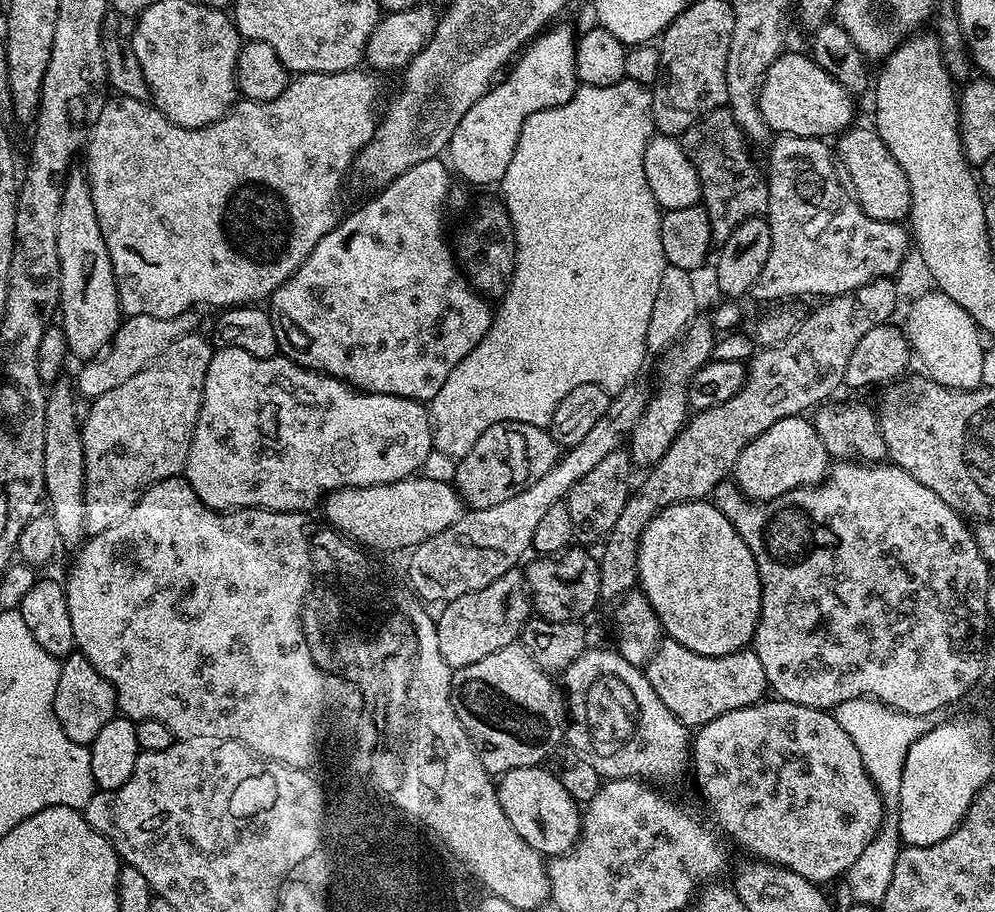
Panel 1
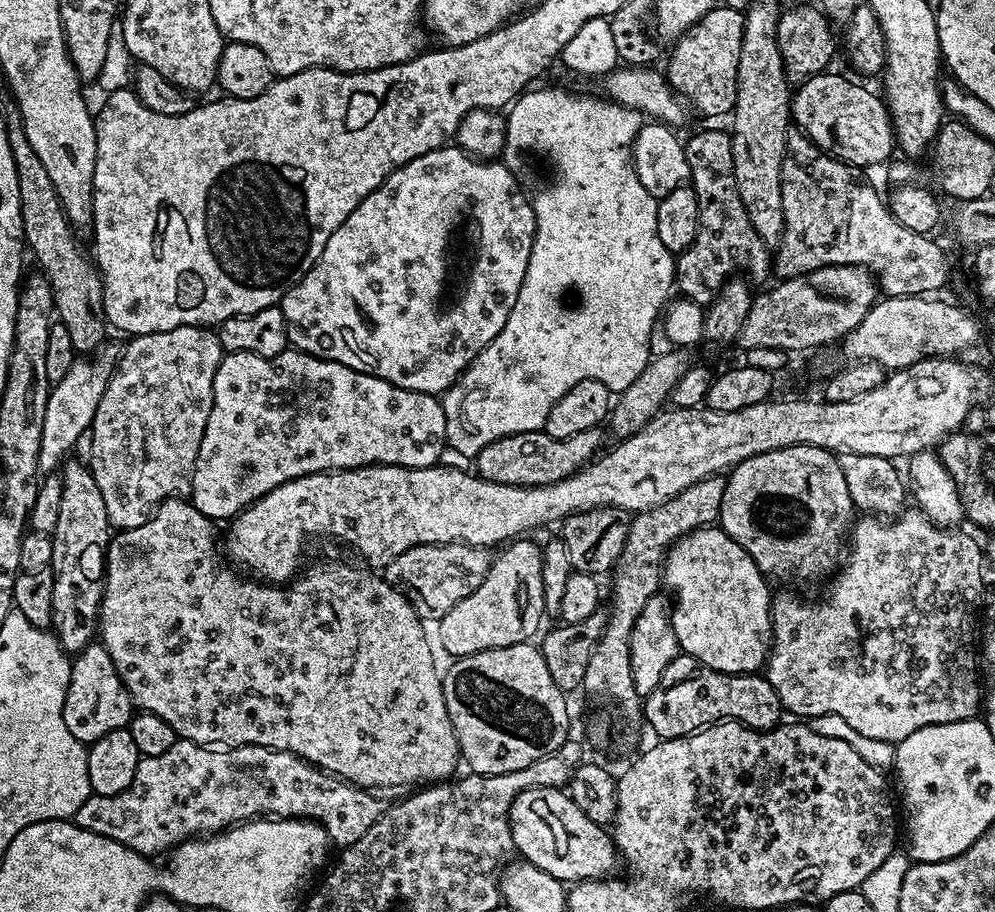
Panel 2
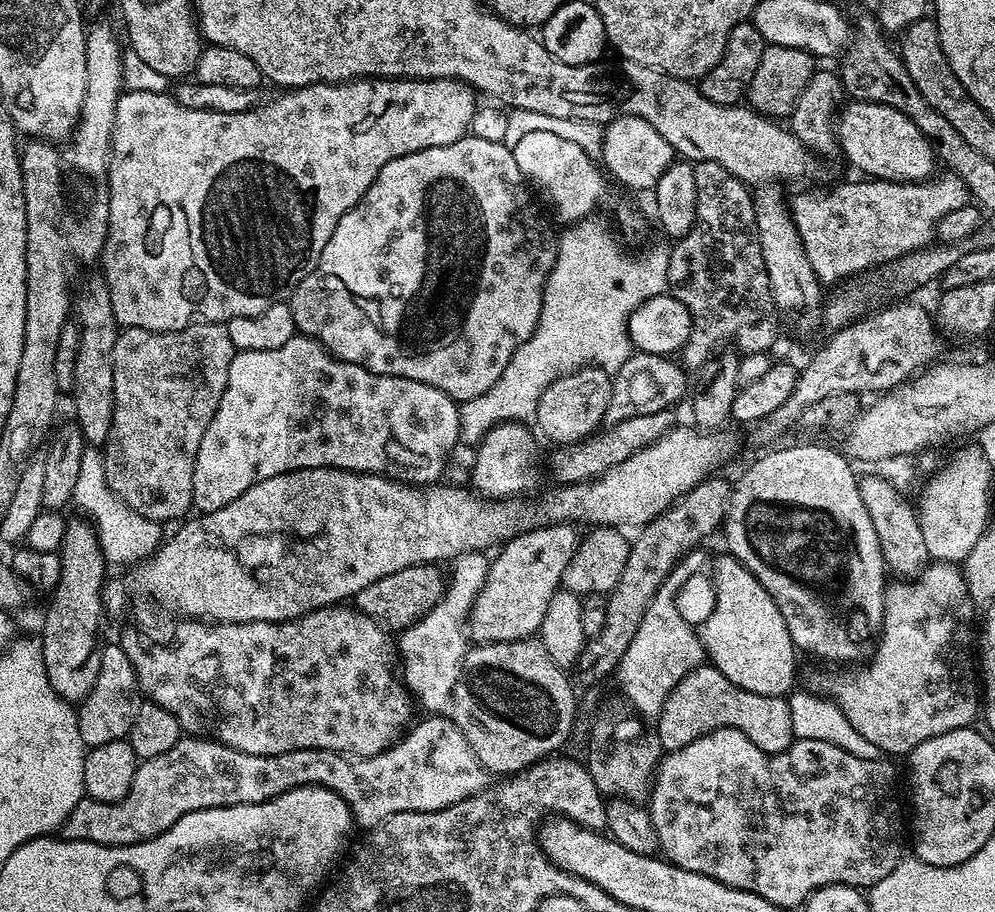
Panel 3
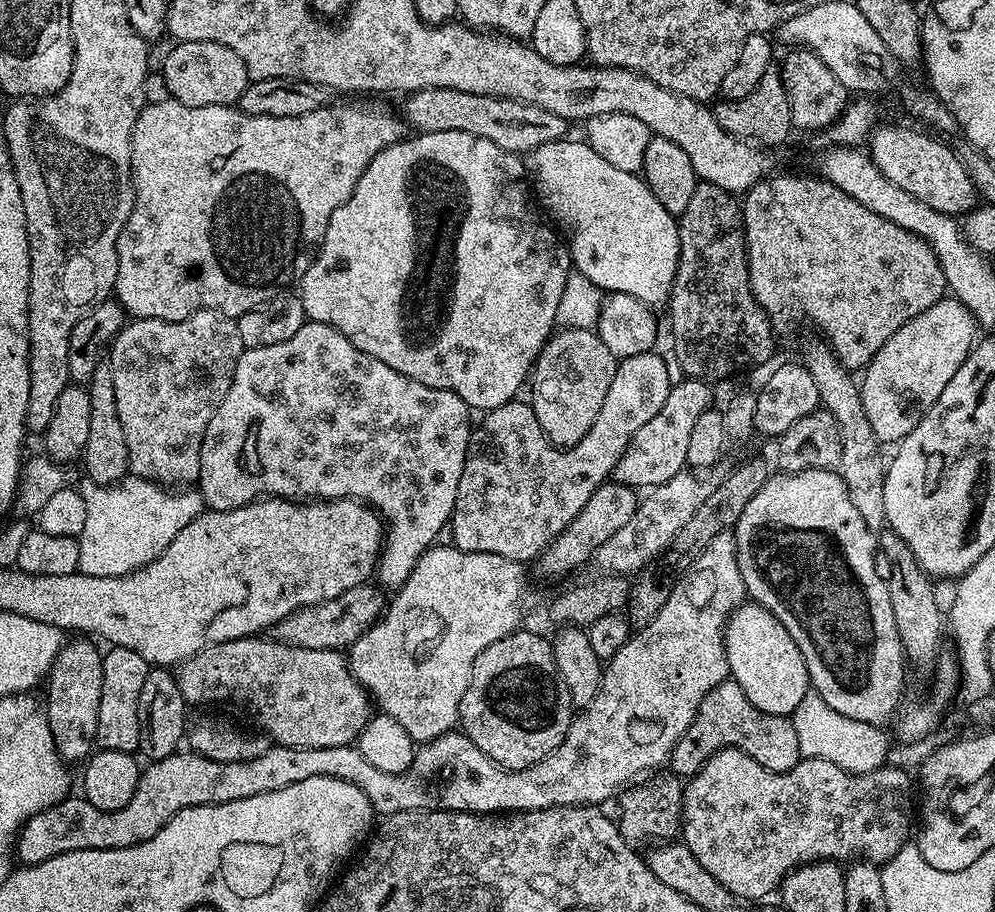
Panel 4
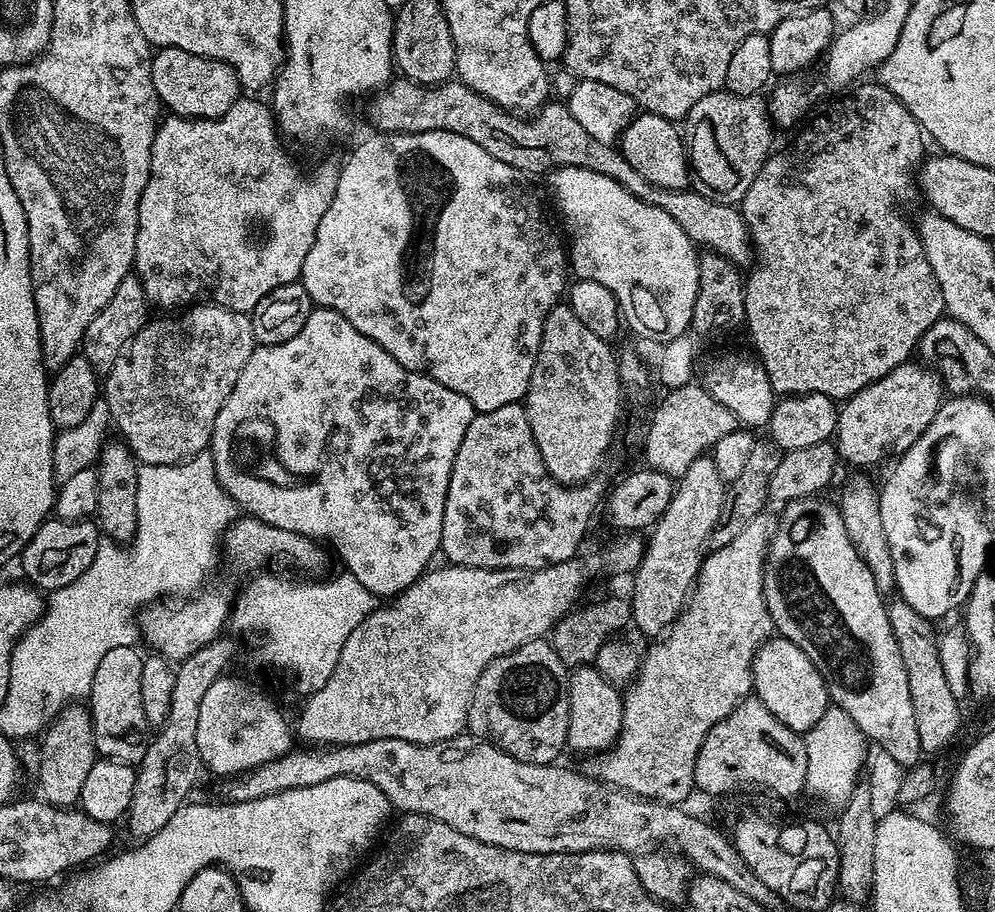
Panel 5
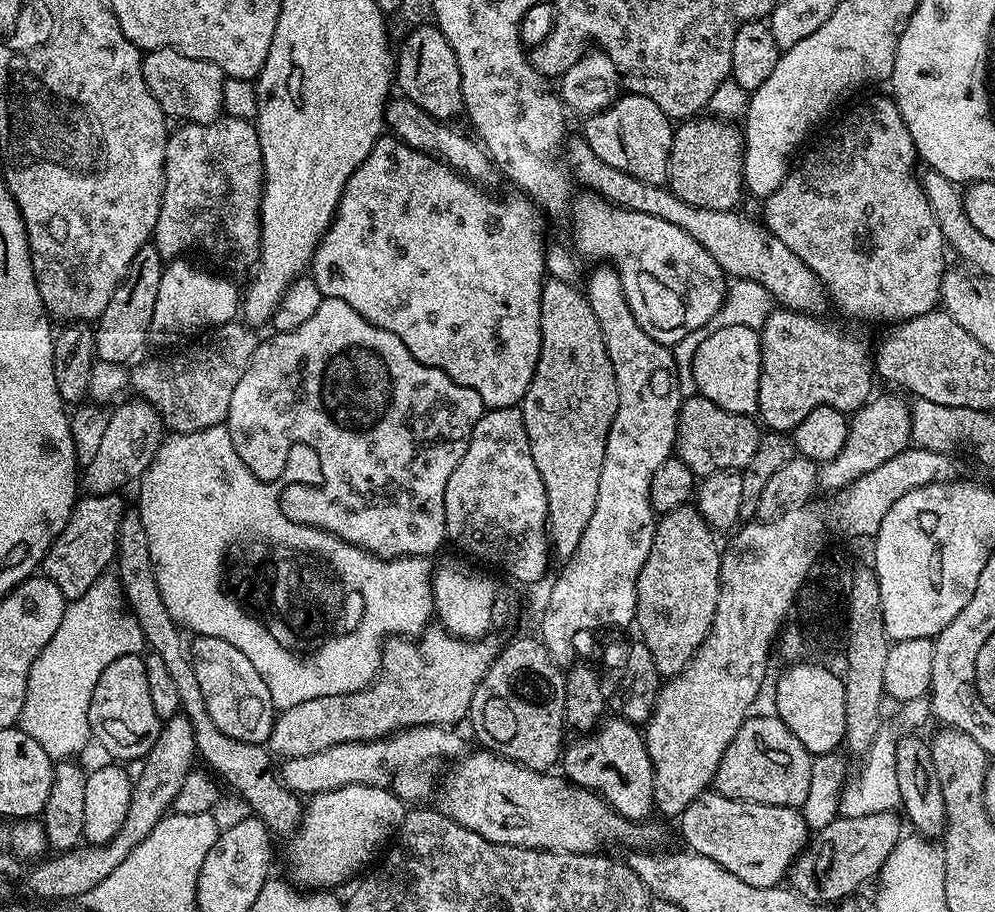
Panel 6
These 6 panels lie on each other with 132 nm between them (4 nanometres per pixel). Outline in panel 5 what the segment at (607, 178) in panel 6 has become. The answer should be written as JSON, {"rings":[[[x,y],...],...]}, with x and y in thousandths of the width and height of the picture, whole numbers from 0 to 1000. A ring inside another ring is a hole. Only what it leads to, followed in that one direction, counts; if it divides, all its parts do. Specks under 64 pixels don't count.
{"rings":[[[398,86],[381,98],[370,112],[370,132],[378,145],[448,143],[452,147],[464,147],[472,151],[472,156],[480,156],[484,164],[496,169],[501,178],[509,178],[509,182],[517,182],[528,191],[550,191],[557,184],[569,182],[581,182],[597,186],[597,191],[609,191],[609,195],[617,195],[617,200],[633,208],[637,217],[645,217],[645,221],[669,230],[669,235],[673,235],[673,239],[685,248],[696,268],[705,273],[721,276],[741,292],[751,291],[757,284],[758,273],[743,227],[723,224],[697,208],[682,211],[651,202],[649,195],[645,195],[645,191],[641,191],[641,186],[637,186],[637,182],[633,182],[633,178],[623,170],[622,161],[601,156],[601,151],[589,147],[581,129],[573,125],[570,113],[551,112],[538,125],[524,129],[484,107],[458,86],[435,93]]]}

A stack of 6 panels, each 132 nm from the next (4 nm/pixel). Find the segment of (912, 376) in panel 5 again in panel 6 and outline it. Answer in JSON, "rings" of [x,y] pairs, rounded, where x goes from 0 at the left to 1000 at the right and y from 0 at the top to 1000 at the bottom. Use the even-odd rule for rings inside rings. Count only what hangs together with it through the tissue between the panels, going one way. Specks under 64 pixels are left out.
{"rings":[[[877,433],[871,443],[867,443],[855,453],[852,463],[850,489],[846,489],[842,502],[832,504],[823,510],[823,534],[843,537],[852,534],[866,520],[874,520],[890,502],[898,502],[898,498],[907,498],[917,487],[917,450],[914,440],[904,439],[901,434]]]}

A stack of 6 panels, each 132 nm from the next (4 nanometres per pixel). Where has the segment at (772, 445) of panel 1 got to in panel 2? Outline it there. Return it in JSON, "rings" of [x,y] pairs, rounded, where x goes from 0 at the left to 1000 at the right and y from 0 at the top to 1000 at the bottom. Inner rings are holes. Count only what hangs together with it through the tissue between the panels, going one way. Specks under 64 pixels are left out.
{"rings":[[[807,487],[806,489],[790,489],[762,498],[758,502],[750,502],[746,508],[735,514],[730,522],[722,575],[730,586],[734,586],[734,590],[738,590],[738,594],[742,594],[742,599],[746,599],[750,603],[750,607],[754,607],[754,612],[758,612],[758,616],[769,633],[775,634],[777,637],[779,637],[778,635],[816,636],[819,632],[835,633],[845,622],[846,611],[850,605],[850,593],[853,591],[854,580],[858,573],[856,561],[858,563],[858,554],[854,546],[854,537],[850,537],[850,524],[846,524],[846,511],[843,503],[830,491]]]}

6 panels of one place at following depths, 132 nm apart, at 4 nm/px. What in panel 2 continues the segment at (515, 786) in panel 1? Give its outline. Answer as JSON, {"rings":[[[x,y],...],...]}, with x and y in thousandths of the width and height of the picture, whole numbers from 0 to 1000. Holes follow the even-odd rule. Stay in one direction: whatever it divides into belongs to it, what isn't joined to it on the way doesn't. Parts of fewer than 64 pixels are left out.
{"rings":[[[534,864],[517,875],[511,894],[515,911],[515,928],[524,934],[530,946],[549,954],[557,963],[568,967],[606,965],[614,962],[621,947],[619,924],[612,909],[593,901],[581,884],[571,874],[570,867],[561,864]]]}

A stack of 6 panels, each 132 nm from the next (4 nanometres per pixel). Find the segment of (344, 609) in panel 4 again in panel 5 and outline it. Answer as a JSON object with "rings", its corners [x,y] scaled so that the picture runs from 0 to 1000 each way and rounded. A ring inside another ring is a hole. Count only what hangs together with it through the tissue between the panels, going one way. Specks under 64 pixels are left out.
{"rings":[[[225,695],[218,697],[203,708],[203,713],[187,720],[178,731],[175,762],[171,764],[171,783],[160,799],[161,807],[152,808],[147,827],[137,842],[135,875],[129,885],[127,900],[130,914],[138,917],[138,922],[144,923],[150,917],[159,914],[159,910],[163,910],[163,906],[175,897],[177,889],[184,886],[192,874],[189,872],[203,848],[199,827],[199,777],[203,774],[207,757],[211,757],[211,752],[215,752],[215,748],[226,740],[228,732],[225,731],[232,726],[237,715],[236,704],[227,698]]]}

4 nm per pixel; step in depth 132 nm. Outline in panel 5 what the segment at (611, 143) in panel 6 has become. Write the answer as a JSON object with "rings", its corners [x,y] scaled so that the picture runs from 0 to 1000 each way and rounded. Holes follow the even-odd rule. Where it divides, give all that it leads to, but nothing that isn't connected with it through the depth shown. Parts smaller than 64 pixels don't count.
{"rings":[[[644,122],[629,138],[629,143],[623,149],[621,161],[623,170],[649,195],[651,202],[656,202],[669,208],[688,209],[693,202],[693,181],[691,178],[691,164],[688,150],[678,135],[664,127],[658,127],[656,123]]]}

